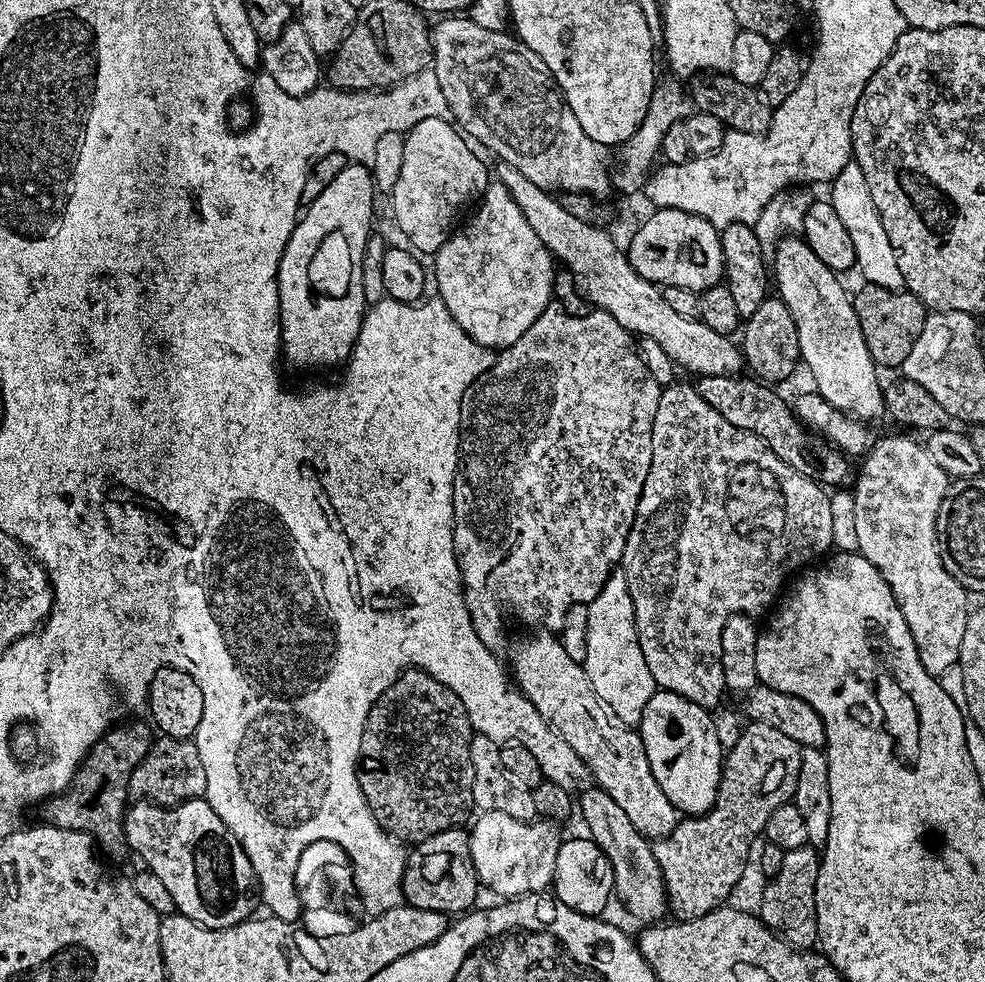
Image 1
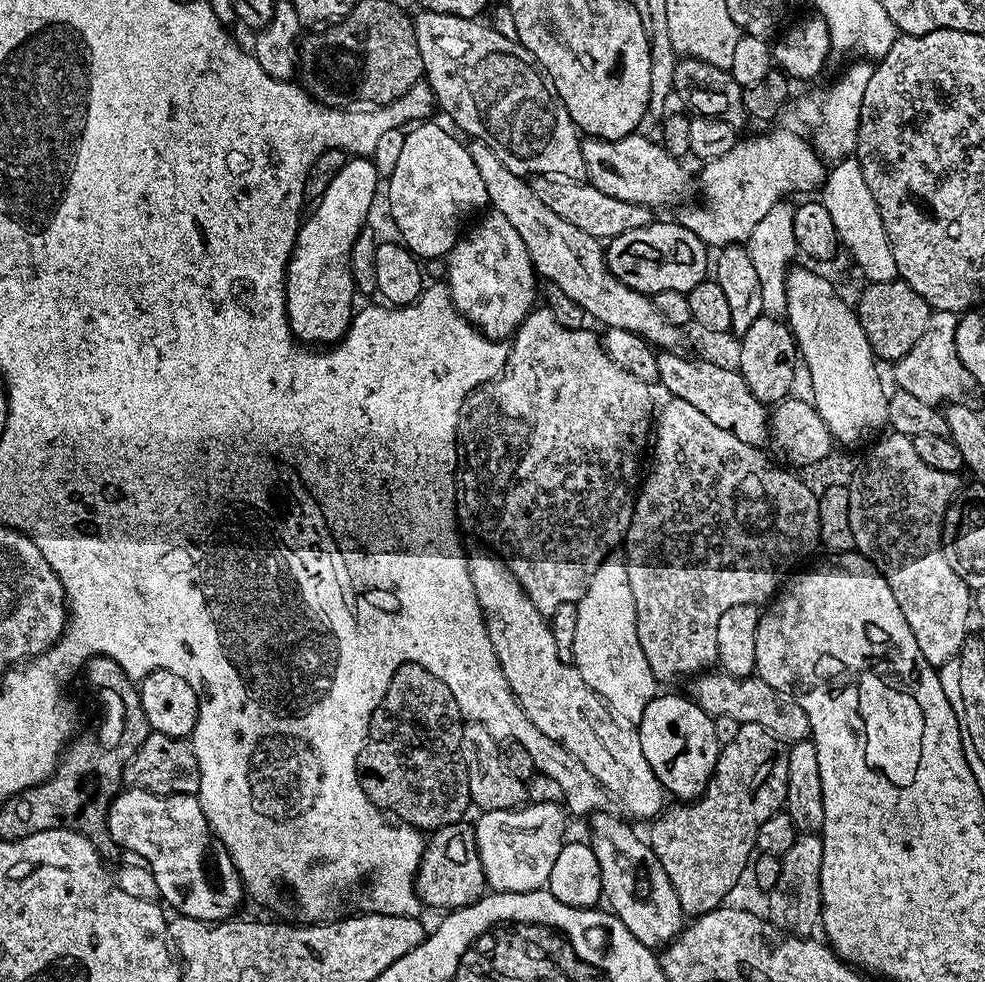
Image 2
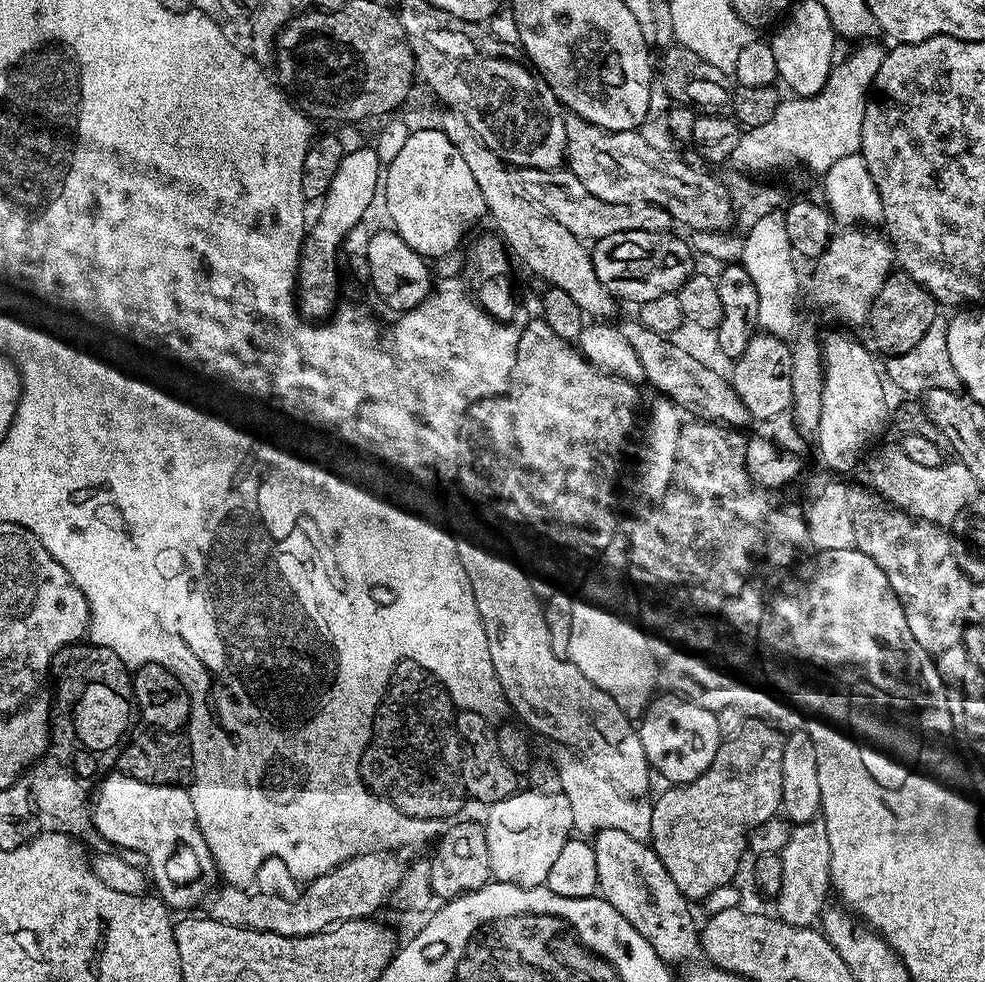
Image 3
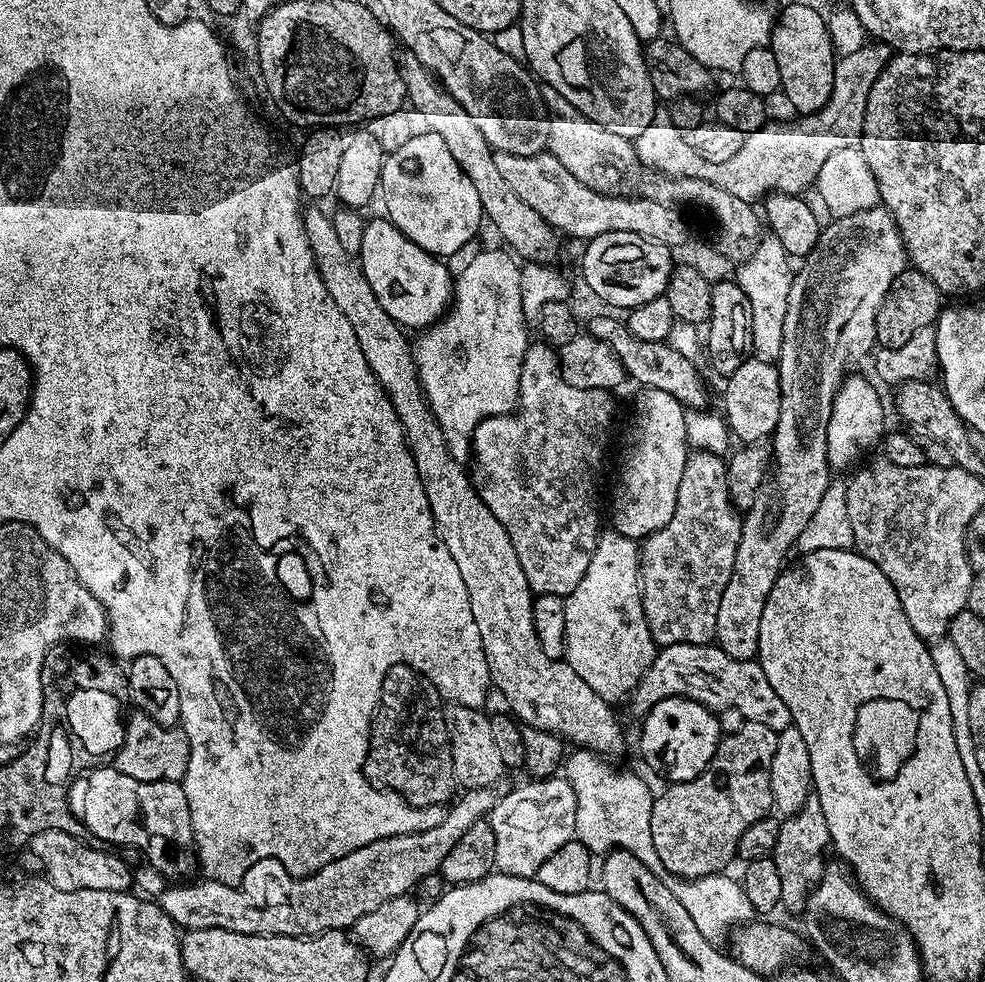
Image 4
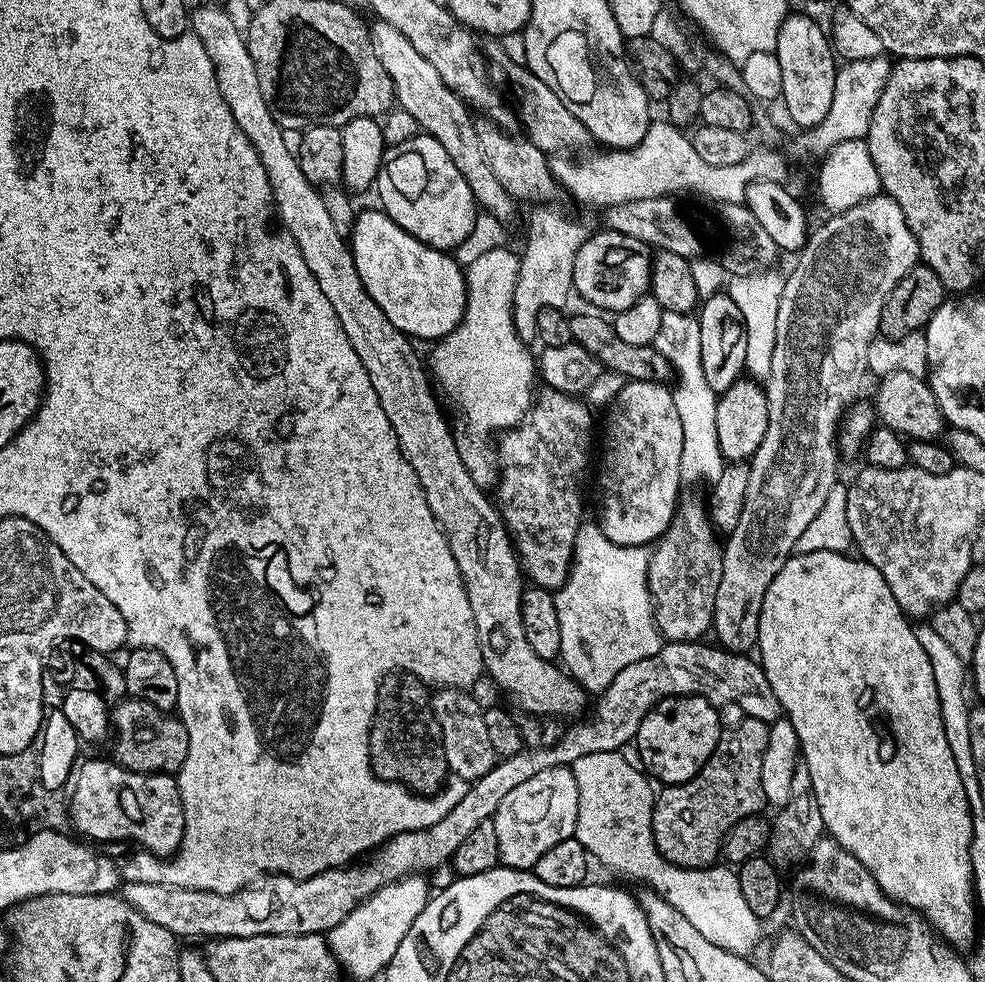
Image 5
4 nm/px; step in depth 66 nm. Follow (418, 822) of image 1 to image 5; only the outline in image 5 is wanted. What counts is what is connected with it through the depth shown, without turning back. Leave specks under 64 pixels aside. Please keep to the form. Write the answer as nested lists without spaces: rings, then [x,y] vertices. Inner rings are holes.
[[[392,670],[379,677],[376,686],[376,713],[372,728],[368,732],[368,753],[374,774],[392,784],[402,784],[405,788],[422,796],[431,796],[440,791],[449,779],[450,773],[444,753],[444,735],[434,718],[429,685],[412,672]]]

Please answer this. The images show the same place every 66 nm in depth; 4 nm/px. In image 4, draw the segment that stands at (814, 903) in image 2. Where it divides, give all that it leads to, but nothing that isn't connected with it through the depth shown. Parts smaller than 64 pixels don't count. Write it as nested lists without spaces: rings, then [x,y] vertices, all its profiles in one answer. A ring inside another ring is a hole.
[[[815,794],[808,797],[807,802],[793,816],[780,820],[778,842],[774,846],[771,858],[778,866],[778,879],[782,882],[781,905],[786,909],[803,909],[808,896],[816,883],[826,871],[824,851],[830,848],[830,830],[826,830],[826,814],[822,814],[822,806]]]

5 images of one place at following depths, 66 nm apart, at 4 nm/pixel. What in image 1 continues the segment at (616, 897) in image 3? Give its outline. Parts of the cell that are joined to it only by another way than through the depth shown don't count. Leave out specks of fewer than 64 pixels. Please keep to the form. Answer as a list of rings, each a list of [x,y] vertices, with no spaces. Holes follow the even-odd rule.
[[[599,786],[591,787],[578,796],[578,816],[584,819],[584,824],[588,827],[587,835],[606,854],[614,870],[615,895],[618,900],[620,896],[625,910],[634,919],[641,920],[641,925],[655,925],[665,919],[669,906],[664,890],[664,876],[652,853],[652,844],[648,837],[634,830],[634,822],[626,818],[622,806],[618,806],[618,802],[610,798],[610,794],[603,792]]]

